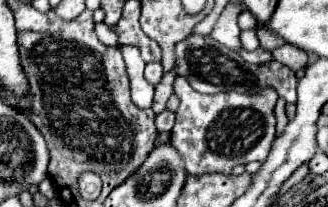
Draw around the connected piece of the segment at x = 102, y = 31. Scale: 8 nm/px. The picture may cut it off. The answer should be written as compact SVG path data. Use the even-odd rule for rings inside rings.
M95 24L95 34L97 38L105 44L105 46L117 46L117 34L113 34L113 28L109 28L107 24Z

